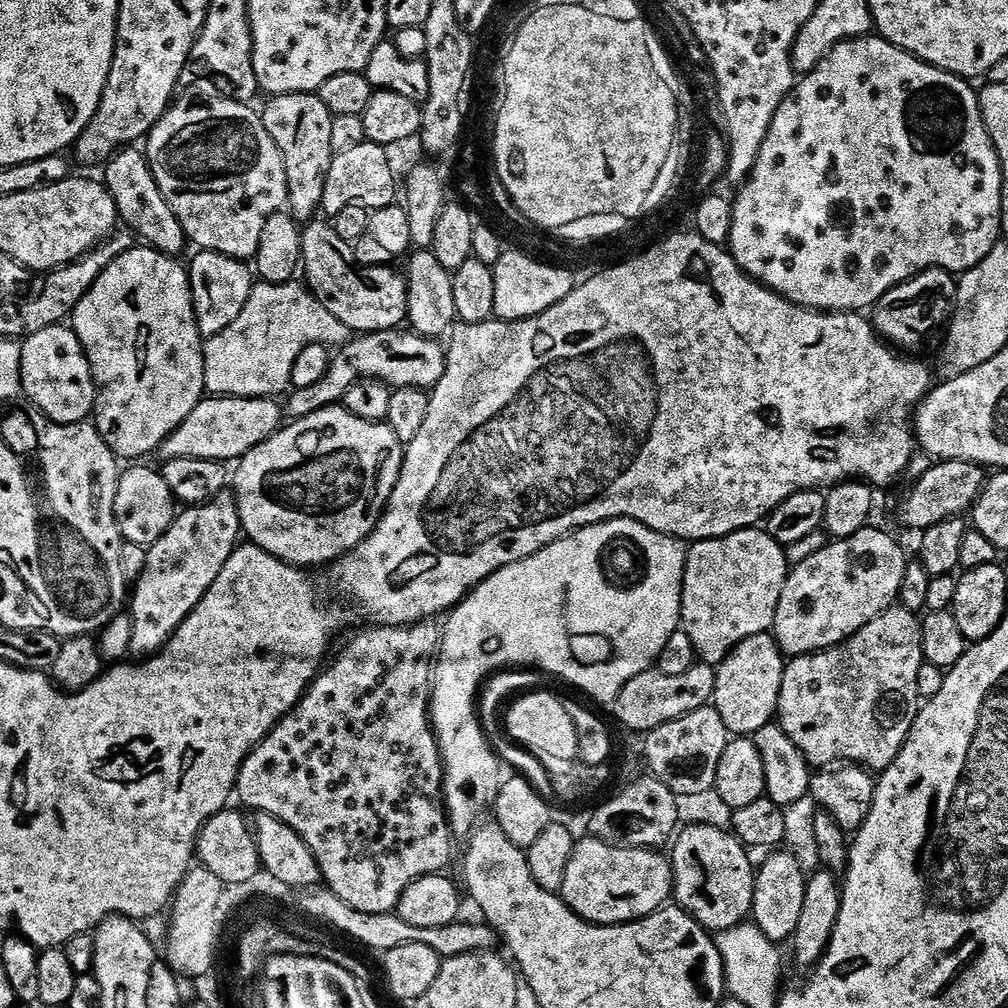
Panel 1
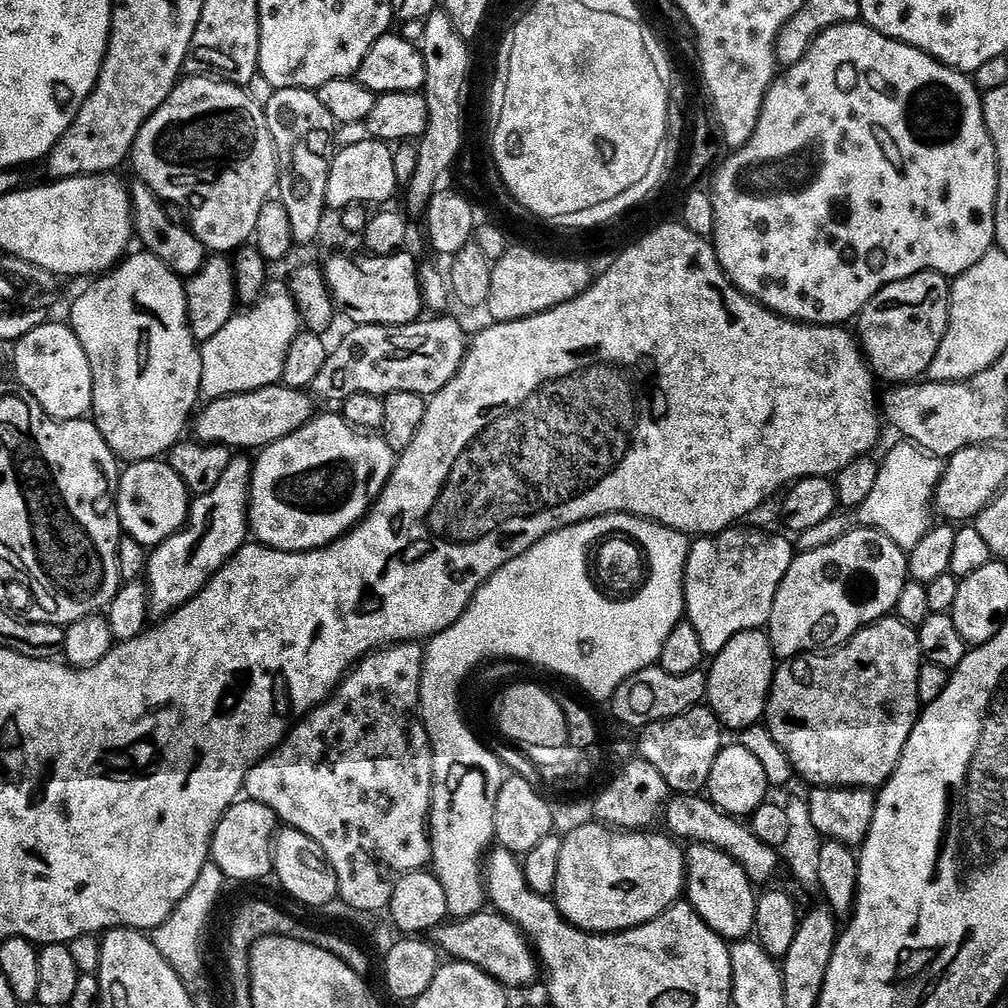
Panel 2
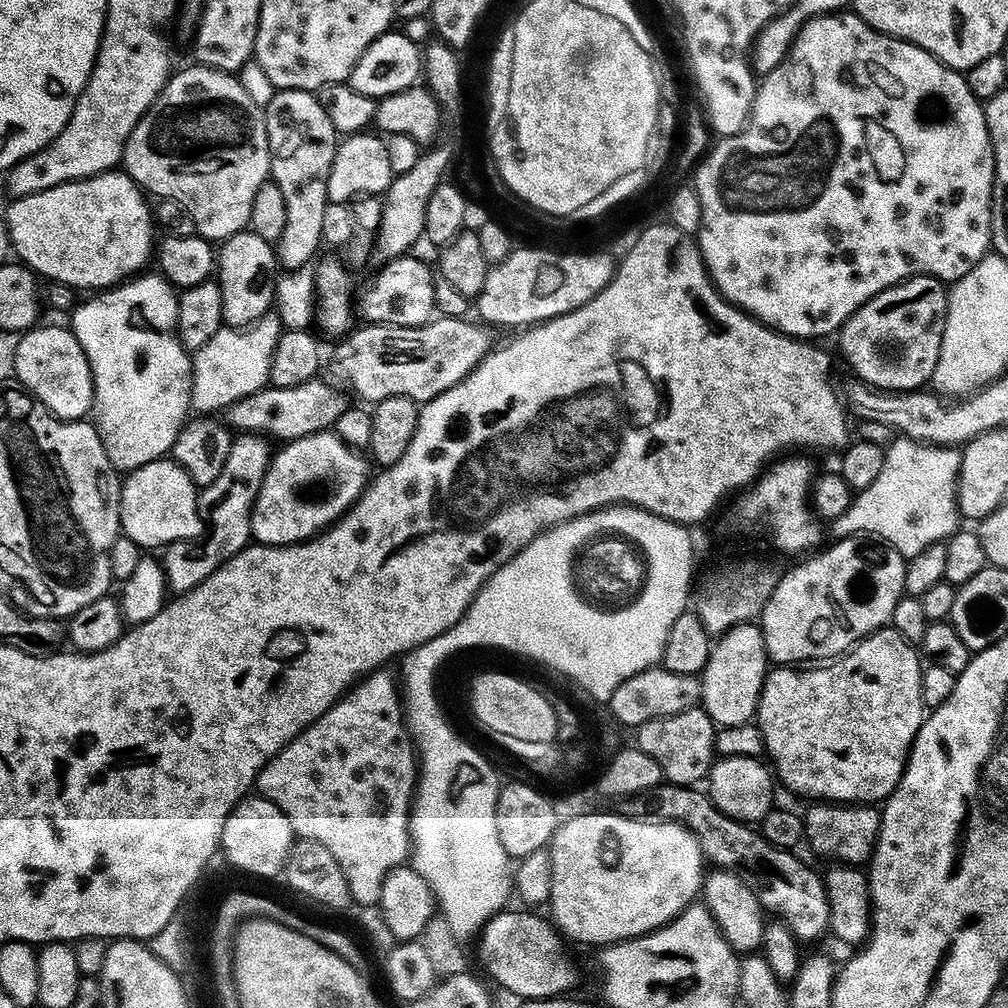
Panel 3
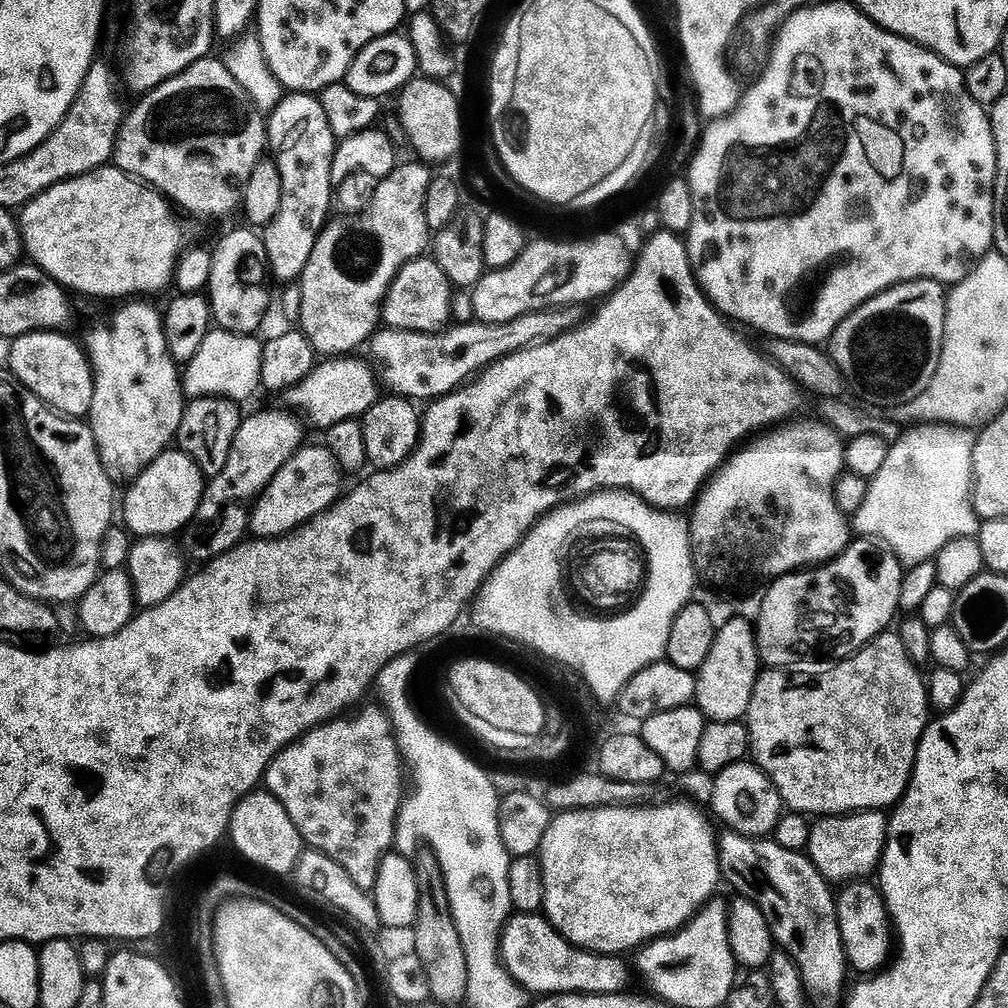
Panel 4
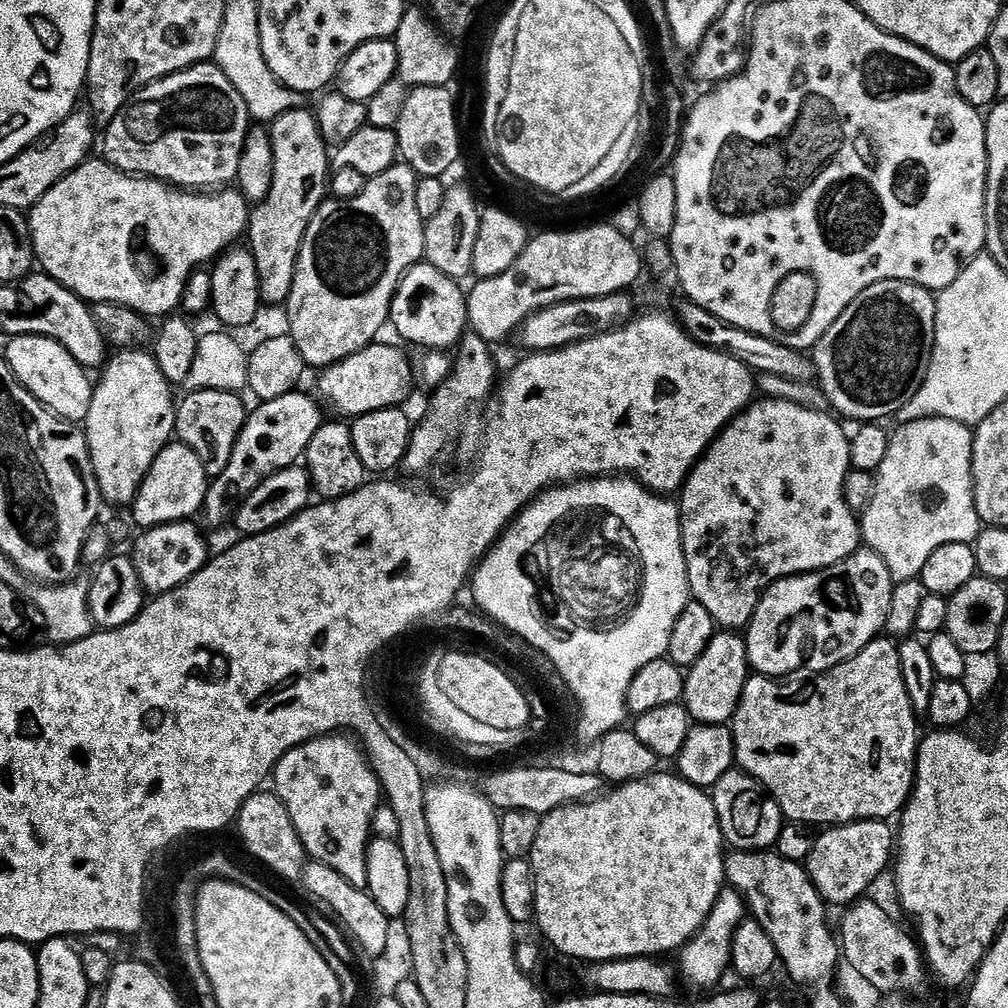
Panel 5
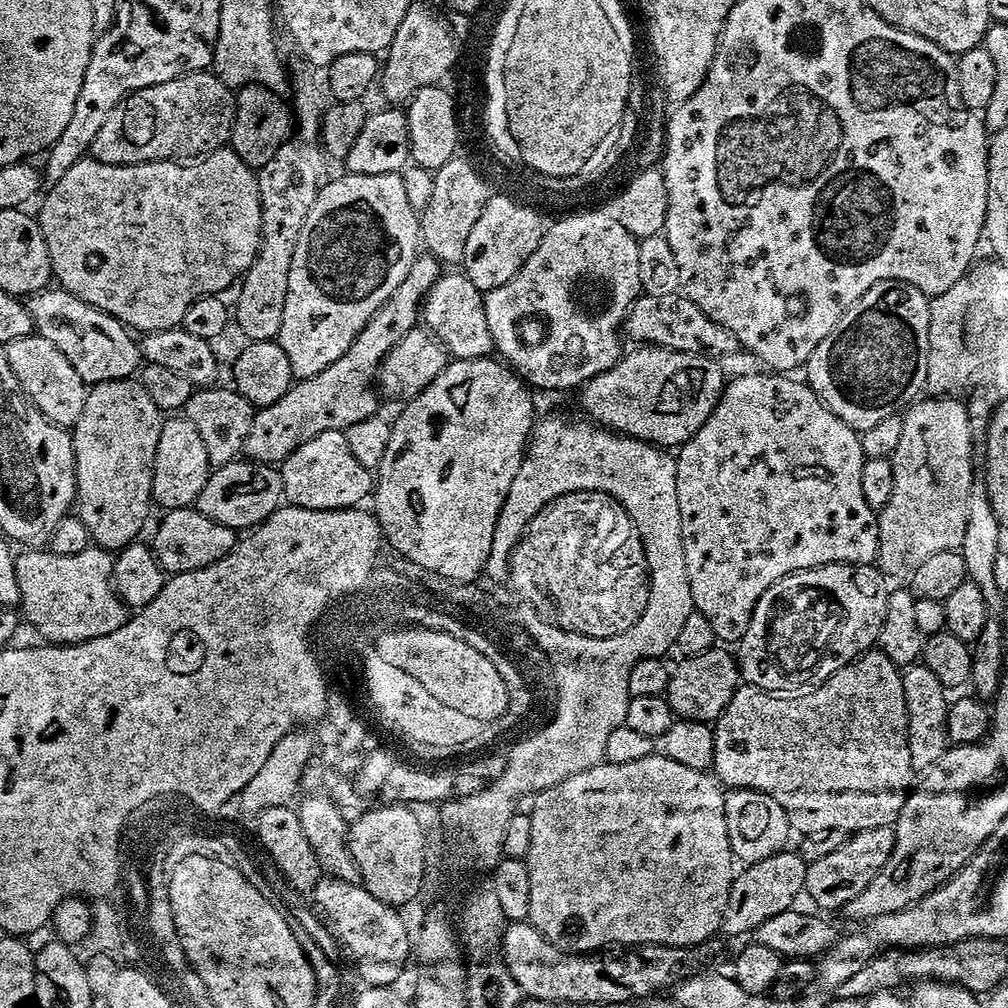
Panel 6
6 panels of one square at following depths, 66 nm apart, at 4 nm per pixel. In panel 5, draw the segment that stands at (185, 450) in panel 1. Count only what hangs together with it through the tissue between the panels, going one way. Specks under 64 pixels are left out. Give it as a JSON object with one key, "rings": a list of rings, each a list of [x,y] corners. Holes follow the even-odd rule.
{"rings":[[[373,342],[358,354],[346,358],[341,364],[331,364],[329,368],[323,369],[320,376],[319,395],[329,400],[344,418],[355,418],[365,416],[371,412],[377,412],[383,408],[399,408],[407,405],[408,395],[412,392],[412,370],[414,374],[414,364],[408,361],[408,356],[400,348],[395,348],[392,344],[380,344]]]}

